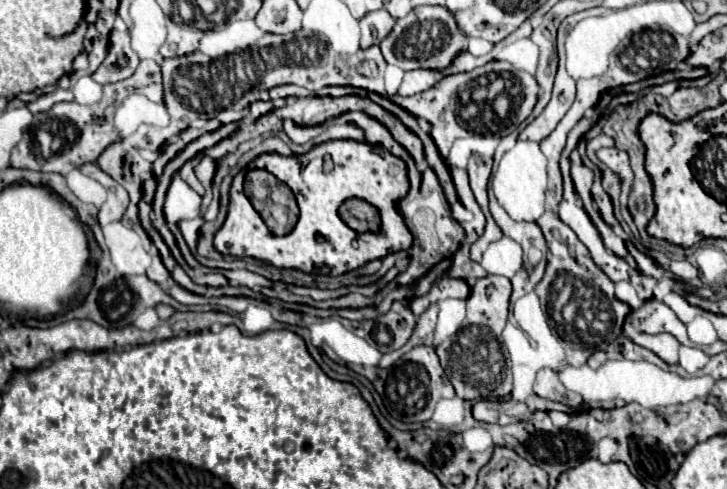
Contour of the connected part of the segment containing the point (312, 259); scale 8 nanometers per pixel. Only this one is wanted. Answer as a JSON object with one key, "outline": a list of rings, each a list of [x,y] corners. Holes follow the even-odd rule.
{"outline":[[[330,140],[314,146],[304,156],[286,158],[280,154],[262,154],[248,166],[248,169],[255,168],[274,172],[278,180],[290,186],[300,204],[300,220],[296,228],[286,236],[270,234],[261,216],[244,194],[243,185],[247,173],[244,169],[232,181],[228,216],[214,236],[214,246],[222,254],[240,258],[250,256],[276,268],[294,268],[306,274],[316,274],[322,266],[326,266],[330,274],[340,276],[372,260],[382,260],[392,252],[408,250],[412,246],[412,234],[398,210],[400,200],[408,194],[410,188],[408,170],[406,164],[400,158],[392,156],[384,146],[372,146],[368,142],[356,140]],[[350,198],[366,200],[368,204],[374,204],[378,208],[382,216],[380,234],[358,234],[342,222],[338,208]]]}

